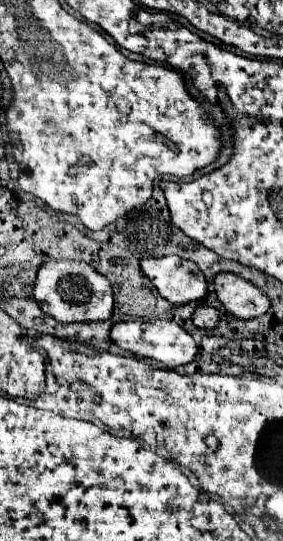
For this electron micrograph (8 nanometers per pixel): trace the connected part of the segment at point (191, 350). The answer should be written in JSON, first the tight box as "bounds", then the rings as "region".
{"bounds":[111,322,199,370],"region":[[[117,322],[113,328],[111,328],[111,340],[123,348],[123,350],[129,350],[133,352],[135,356],[139,358],[151,358],[155,360],[157,364],[173,370],[177,366],[185,366],[185,364],[191,364],[199,352],[199,346],[195,344],[195,340],[181,328],[177,326],[175,322],[171,322],[171,344],[169,344],[169,334],[161,330],[161,326],[155,326],[155,324],[137,324],[137,322]]]}

